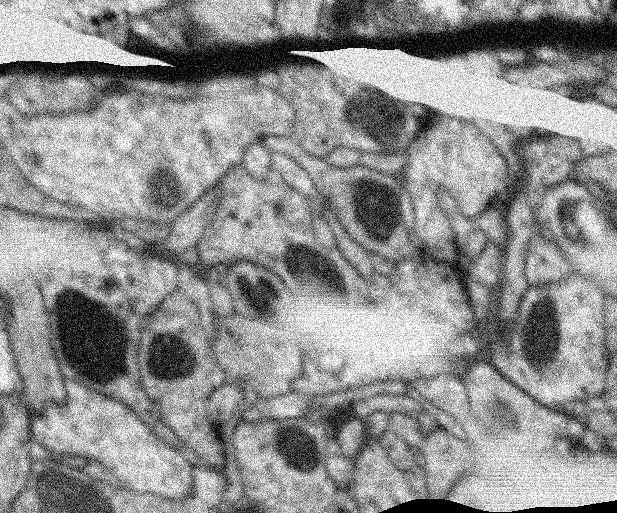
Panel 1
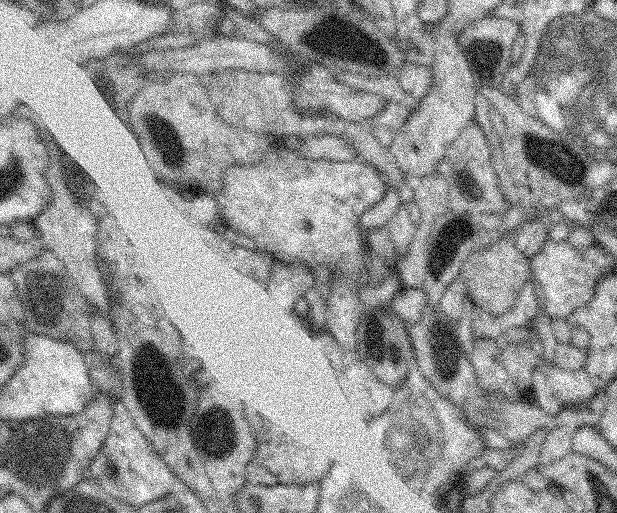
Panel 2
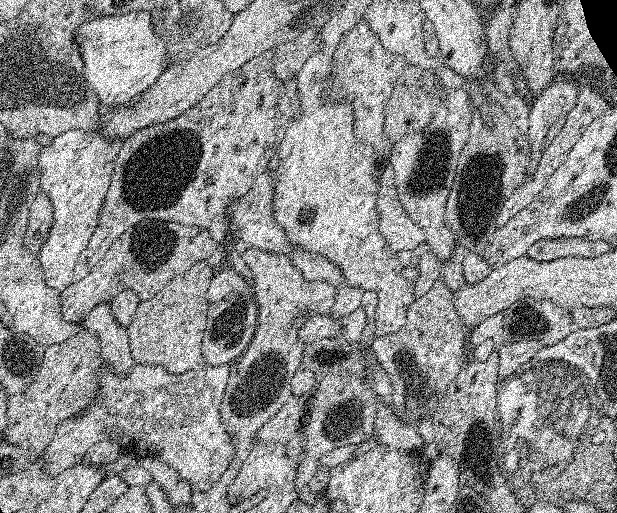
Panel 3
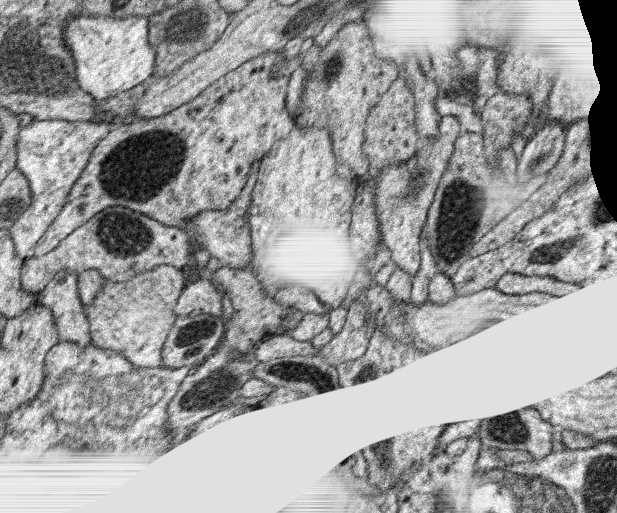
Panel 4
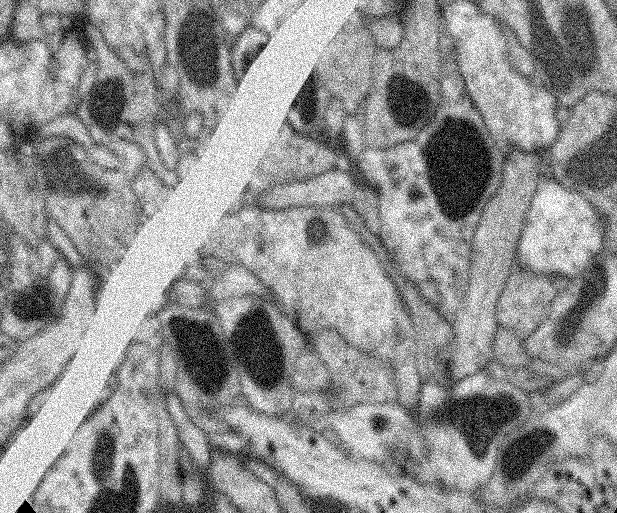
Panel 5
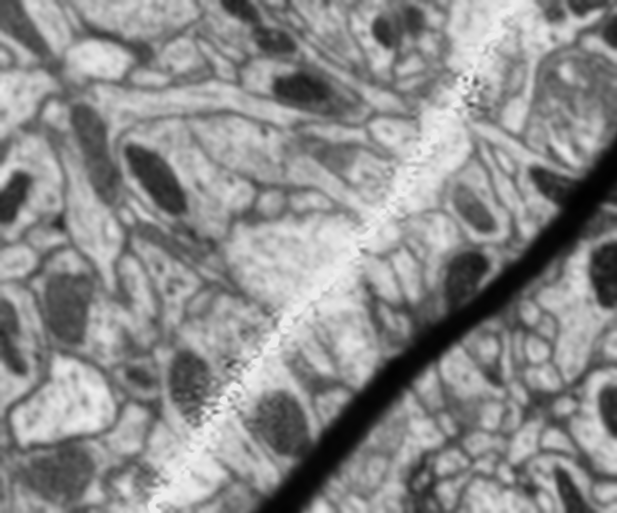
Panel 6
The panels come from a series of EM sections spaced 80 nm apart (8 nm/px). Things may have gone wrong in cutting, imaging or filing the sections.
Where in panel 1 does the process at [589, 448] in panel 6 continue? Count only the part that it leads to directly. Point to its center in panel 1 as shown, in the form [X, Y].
[558, 351]

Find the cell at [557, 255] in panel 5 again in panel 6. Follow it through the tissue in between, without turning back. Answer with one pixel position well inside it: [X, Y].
[77, 401]

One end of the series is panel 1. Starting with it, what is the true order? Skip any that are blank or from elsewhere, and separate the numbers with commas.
1, 5, 3, 4, 2, 6

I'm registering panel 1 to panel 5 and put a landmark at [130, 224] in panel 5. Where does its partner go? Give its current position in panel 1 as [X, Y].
[284, 74]

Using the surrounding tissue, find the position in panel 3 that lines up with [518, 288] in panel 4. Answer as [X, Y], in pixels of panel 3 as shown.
[549, 260]

